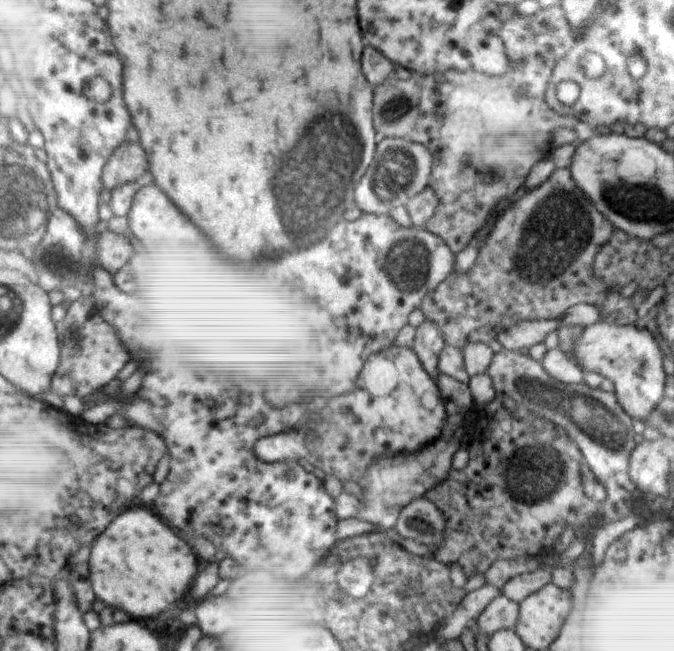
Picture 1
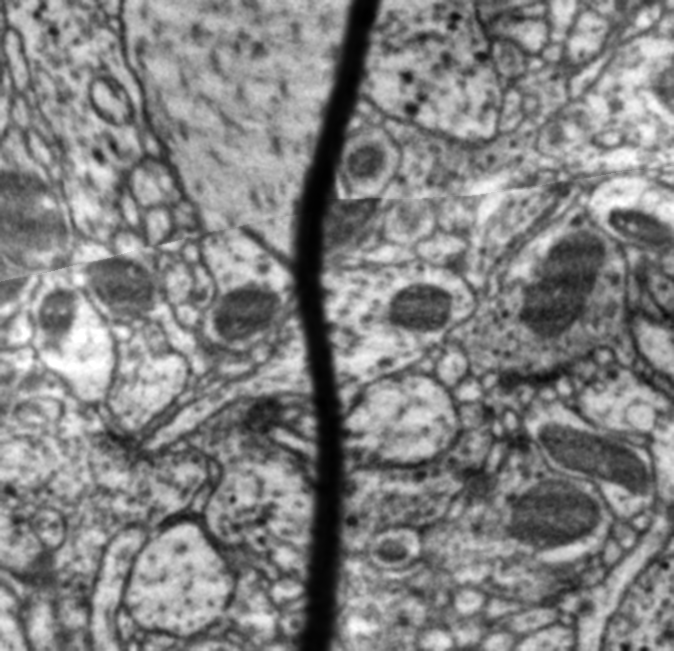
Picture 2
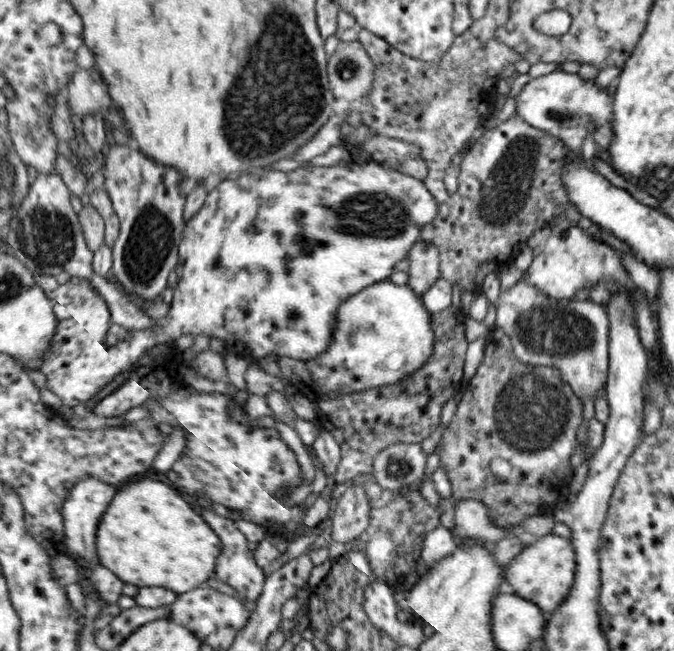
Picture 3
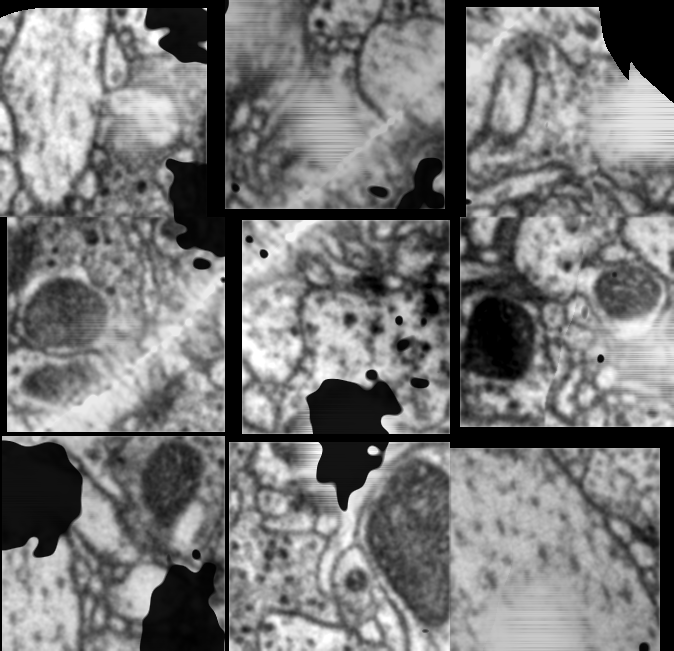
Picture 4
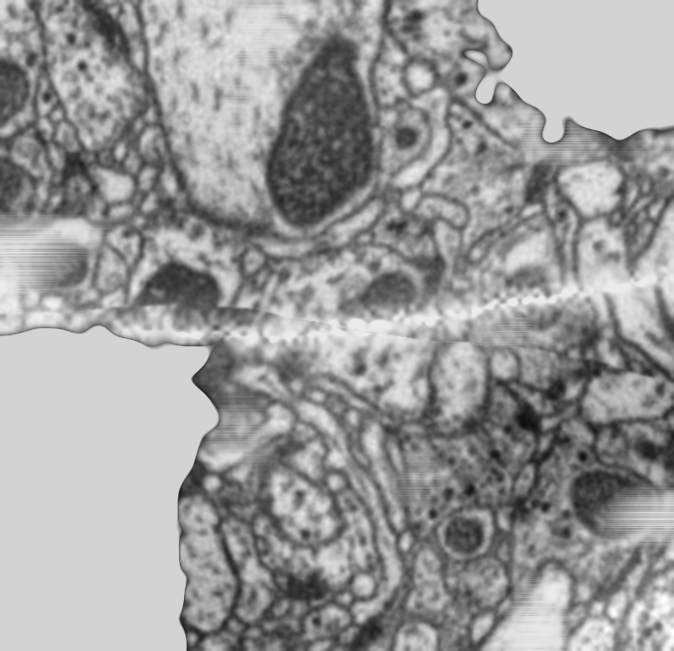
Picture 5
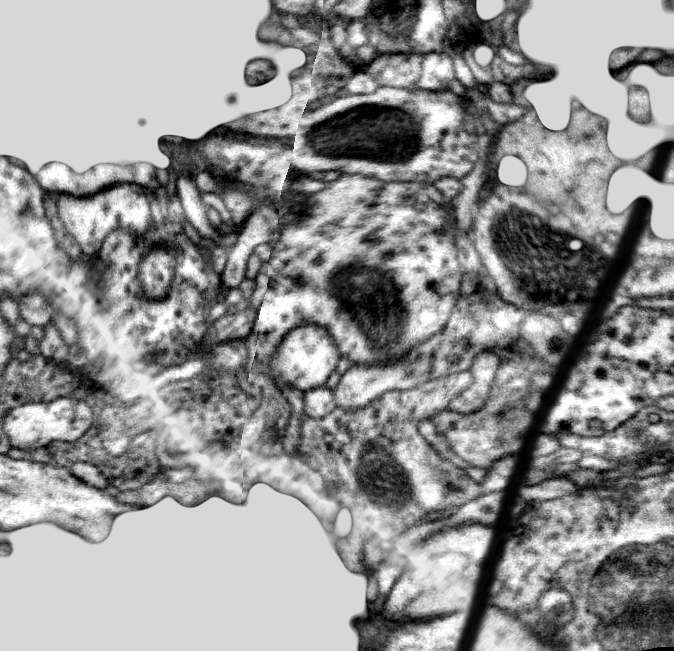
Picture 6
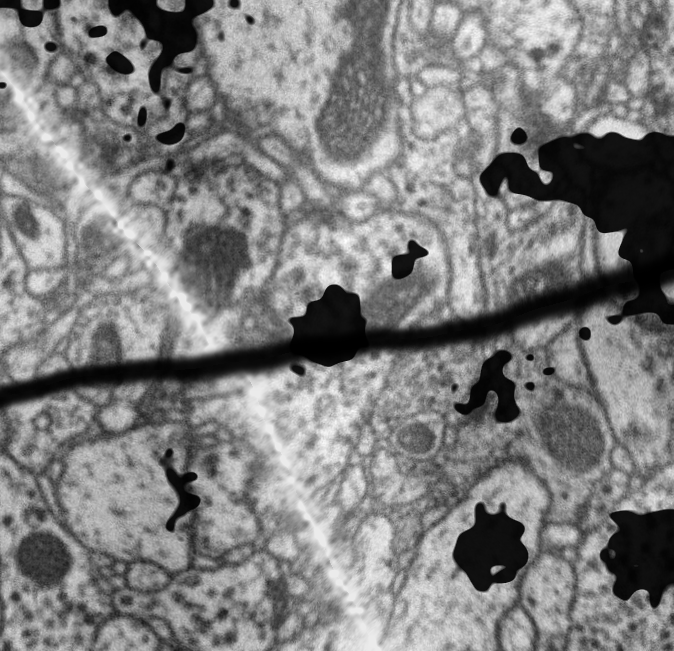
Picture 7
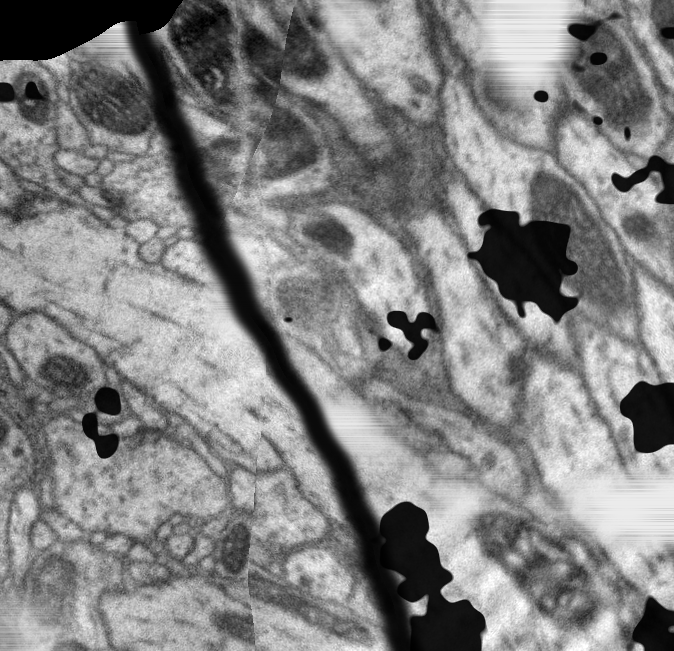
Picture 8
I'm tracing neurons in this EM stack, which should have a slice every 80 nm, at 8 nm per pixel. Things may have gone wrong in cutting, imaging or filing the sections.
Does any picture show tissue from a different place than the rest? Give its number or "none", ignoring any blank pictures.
8

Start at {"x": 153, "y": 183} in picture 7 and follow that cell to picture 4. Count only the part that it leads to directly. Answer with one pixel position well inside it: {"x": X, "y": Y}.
{"x": 572, "y": 338}

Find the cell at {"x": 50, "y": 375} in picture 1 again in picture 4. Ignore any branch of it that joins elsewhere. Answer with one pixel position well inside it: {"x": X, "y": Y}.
{"x": 648, "y": 227}

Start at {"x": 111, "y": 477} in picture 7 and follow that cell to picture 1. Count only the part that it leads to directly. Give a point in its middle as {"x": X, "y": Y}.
{"x": 139, "y": 565}

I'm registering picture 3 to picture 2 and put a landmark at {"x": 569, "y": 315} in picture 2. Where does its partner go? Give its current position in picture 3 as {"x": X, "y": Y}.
{"x": 524, "y": 198}

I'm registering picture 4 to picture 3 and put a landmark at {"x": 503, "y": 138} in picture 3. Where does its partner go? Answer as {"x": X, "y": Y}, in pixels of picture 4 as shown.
{"x": 182, "y": 544}

